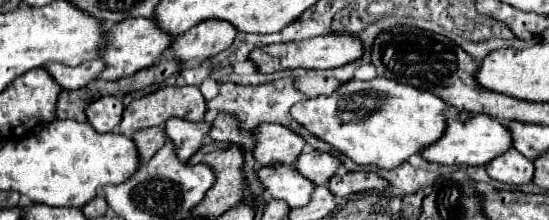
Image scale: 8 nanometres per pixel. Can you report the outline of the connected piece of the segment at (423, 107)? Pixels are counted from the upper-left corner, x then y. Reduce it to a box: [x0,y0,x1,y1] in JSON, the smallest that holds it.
[291,77,445,171]

